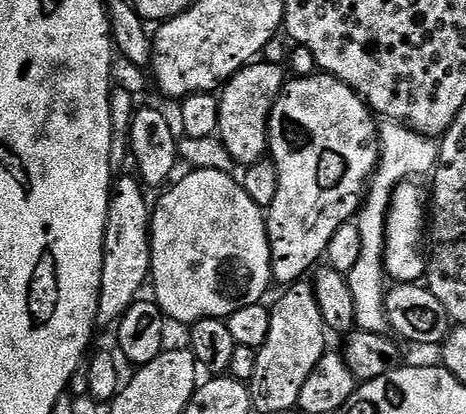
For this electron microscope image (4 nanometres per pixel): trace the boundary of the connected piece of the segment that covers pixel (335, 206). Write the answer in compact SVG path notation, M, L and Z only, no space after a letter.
M315 75L304 76L301 80L289 79L285 83L268 123L270 159L278 170L278 198L267 217L268 241L272 247L272 279L283 286L303 281L307 277L304 275L325 259L334 230L349 223L364 207L370 181L382 159L380 129L372 109L337 76Z

